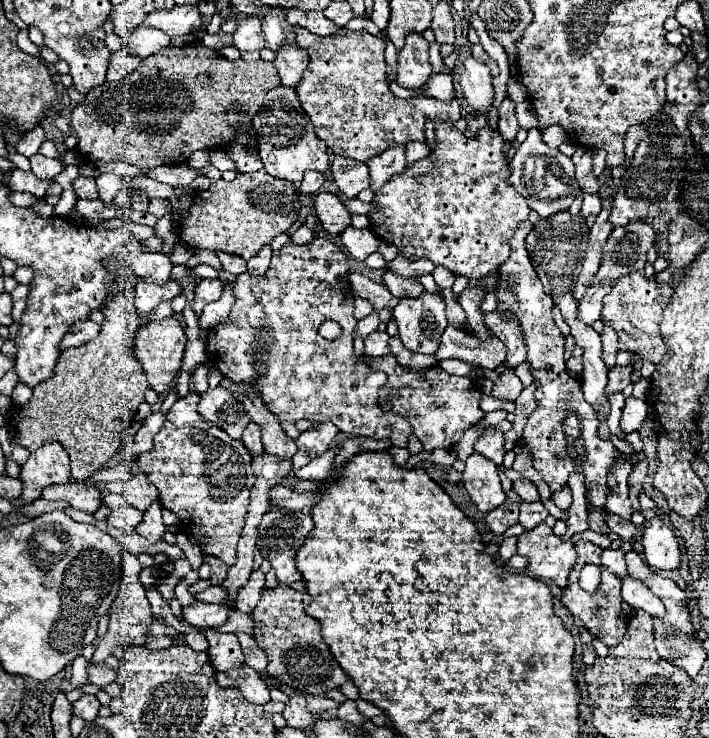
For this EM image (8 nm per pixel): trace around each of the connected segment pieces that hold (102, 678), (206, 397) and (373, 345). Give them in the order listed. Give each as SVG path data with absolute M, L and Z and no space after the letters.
M100 663L96 667L88 665L88 683L106 687L112 681L116 681L116 671L112 671L108 665L104 665L104 663Z
M224 387L208 389L206 393L202 393L198 413L222 427L232 439L240 439L242 431L250 423L250 417L246 417L242 403L234 401L232 393Z
M374 331L372 335L368 335L368 337L364 339L364 353L366 353L368 357L378 357L378 355L386 355L386 353L390 353L388 339L390 339L388 333Z

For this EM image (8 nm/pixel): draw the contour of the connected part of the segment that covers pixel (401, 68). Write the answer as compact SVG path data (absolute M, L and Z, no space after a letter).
M408 33L406 45L398 55L398 83L406 89L418 89L432 73L428 57L428 41L422 33Z

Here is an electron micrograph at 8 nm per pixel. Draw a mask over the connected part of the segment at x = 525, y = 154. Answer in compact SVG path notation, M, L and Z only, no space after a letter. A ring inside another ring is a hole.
M530 129L528 131L526 141L518 147L516 155L510 161L510 169L512 169L510 183L516 187L516 191L522 197L526 197L530 209L534 209L542 219L552 217L554 213L566 211L572 205L572 201L574 201L574 197L576 197L576 193L580 189L580 185L578 185L578 181L574 177L572 159L566 157L564 153L560 153L558 149L548 147L544 143L544 139L542 139L540 129ZM532 157L536 159L534 161L534 169L532 171L526 171L528 159L532 159Z

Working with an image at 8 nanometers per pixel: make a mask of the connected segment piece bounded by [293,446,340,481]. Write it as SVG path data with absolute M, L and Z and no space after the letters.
M340 447L328 449L320 457L314 458L308 465L293 471L294 476L301 476L301 480L326 480L333 466L334 457Z

